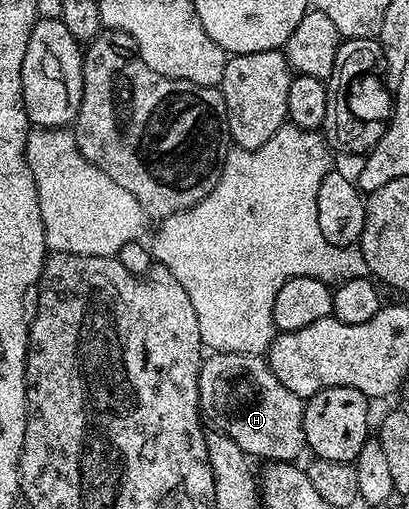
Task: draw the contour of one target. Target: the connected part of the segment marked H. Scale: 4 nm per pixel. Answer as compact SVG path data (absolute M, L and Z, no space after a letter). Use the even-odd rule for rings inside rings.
M219 351L203 362L198 374L201 418L232 437L232 441L255 460L294 461L301 451L307 450L303 406L302 398L280 385L276 373L272 373L269 362L262 355Z

